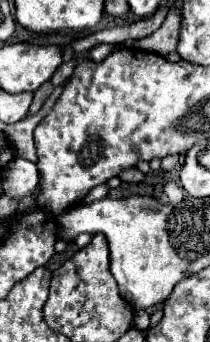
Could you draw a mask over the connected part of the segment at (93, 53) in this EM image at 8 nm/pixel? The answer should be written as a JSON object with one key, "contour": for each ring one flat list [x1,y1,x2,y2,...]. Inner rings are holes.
{"contour":[[99,44,89,51,88,58,90,58,90,60,94,60,95,62,101,62,115,49,115,47,115,45,111,44]]}

